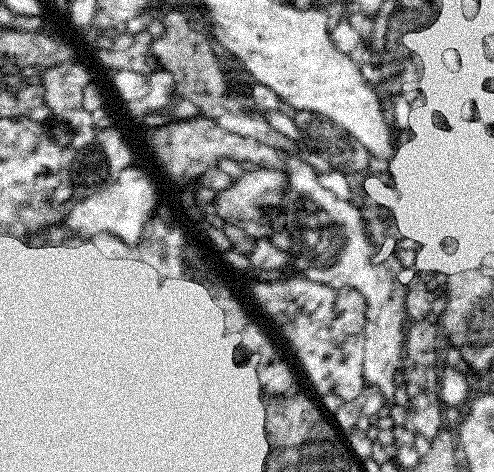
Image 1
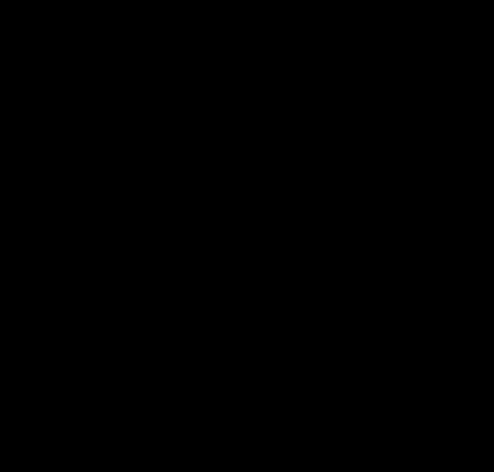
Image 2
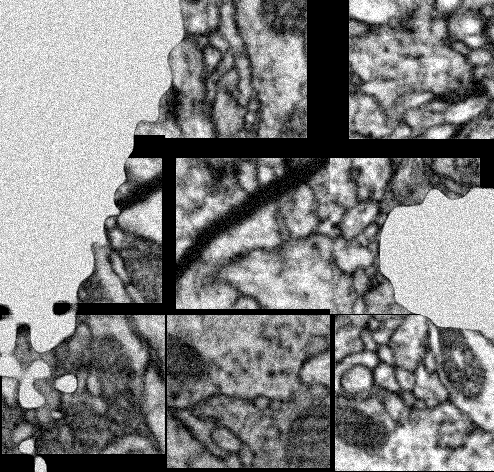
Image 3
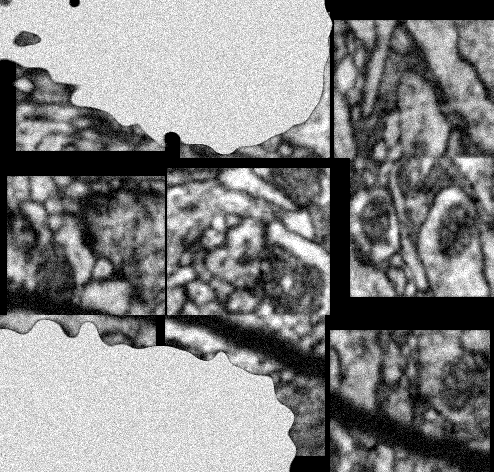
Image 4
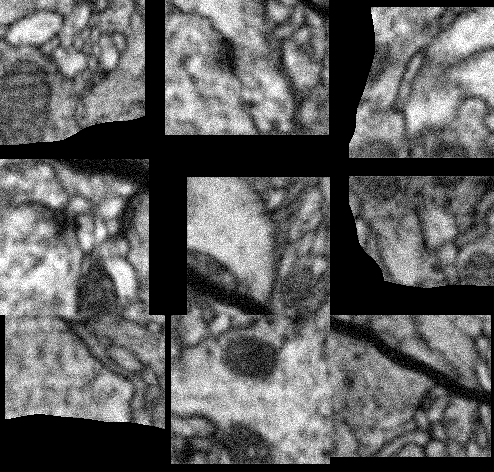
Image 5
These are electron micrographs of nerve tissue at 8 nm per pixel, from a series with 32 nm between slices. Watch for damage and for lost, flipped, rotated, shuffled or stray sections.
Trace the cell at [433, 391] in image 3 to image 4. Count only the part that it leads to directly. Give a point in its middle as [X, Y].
[245, 303]

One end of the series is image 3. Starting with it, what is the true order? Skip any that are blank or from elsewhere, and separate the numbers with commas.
3, 5, 1, 4

